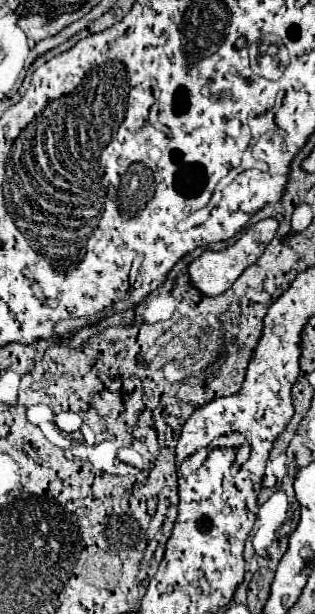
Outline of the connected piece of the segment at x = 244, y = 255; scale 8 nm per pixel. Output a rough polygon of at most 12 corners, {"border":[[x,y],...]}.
{"border":[[277,220],[247,228],[233,246],[187,266],[203,296],[223,294],[261,258]]}

